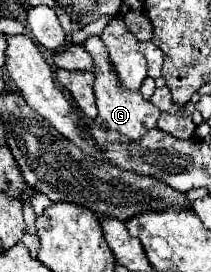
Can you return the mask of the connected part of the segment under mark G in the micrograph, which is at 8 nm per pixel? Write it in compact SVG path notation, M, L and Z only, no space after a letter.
M89 36L83 42L83 48L91 54L93 62L95 62L95 100L97 100L97 110L99 116L93 120L91 124L91 134L95 138L97 144L105 144L105 142L127 142L127 140L137 140L141 136L145 136L151 128L157 126L157 120L161 116L161 110L157 106L153 106L147 98L143 98L143 94L139 90L123 90L119 86L119 80L115 78L115 70L111 70L111 58L107 54L107 48L103 46L99 36Z

